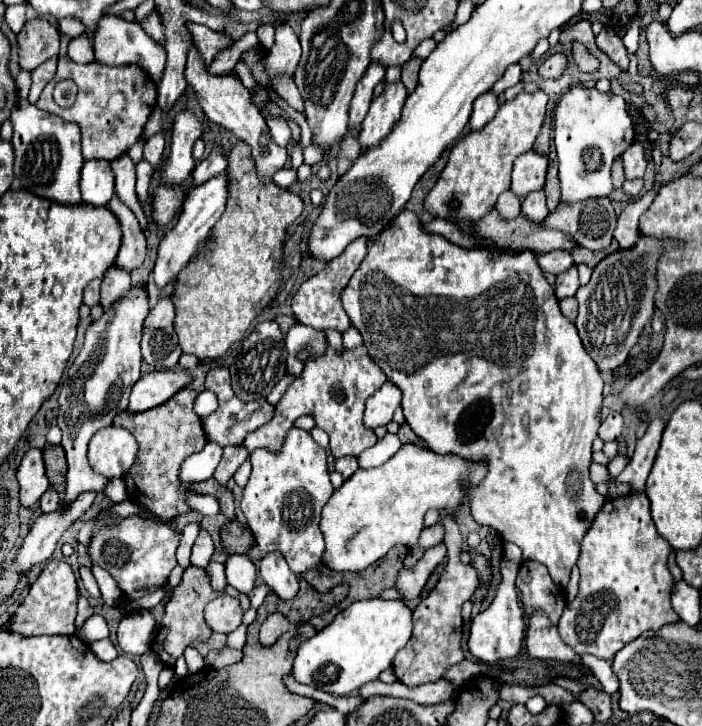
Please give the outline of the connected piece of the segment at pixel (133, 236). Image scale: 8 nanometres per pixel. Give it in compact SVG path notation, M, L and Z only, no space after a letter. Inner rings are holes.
M117 197L109 201L109 209L113 209L113 213L117 215L123 227L123 241L117 255L117 267L131 273L143 265L145 253L147 253L147 241L139 229L137 219L133 217L133 211L125 209L125 205L117 201Z

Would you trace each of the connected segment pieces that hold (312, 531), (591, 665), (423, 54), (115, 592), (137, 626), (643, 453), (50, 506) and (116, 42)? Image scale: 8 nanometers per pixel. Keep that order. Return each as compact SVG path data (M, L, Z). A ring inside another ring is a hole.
M291 429L285 437L285 445L279 453L271 453L267 449L257 449L251 453L249 457L253 471L251 477L243 489L243 499L241 499L241 511L245 513L247 525L255 535L255 545L263 551L263 553L271 553L271 551L281 551L289 563L289 569L301 577L301 573L317 567L323 561L323 553L325 553L325 541L323 541L323 533L321 533L321 513L323 507L327 505L327 501L333 495L333 485L329 481L329 469L327 469L327 453L325 449L321 449L309 431L305 429Z
M581 655L581 657L583 657L583 665L589 669L589 673L593 677L597 677L599 683L603 685L603 691L613 695L619 689L619 683L617 683L617 677L611 671L611 663L609 661L601 661L597 657L589 657L589 655Z
M425 39L425 41L421 41L421 43L419 43L417 47L415 47L415 51L413 51L413 55L411 55L411 57L419 57L419 59L427 59L433 47L435 47L435 41L433 41L433 39Z
M93 565L91 571L93 571L93 575L95 575L97 583L99 583L99 589L101 589L101 595L103 595L105 605L117 605L123 599L123 595L119 591L115 579L105 569L101 569L99 565Z
M137 609L137 611L127 613L127 617L121 619L119 631L117 631L121 653L143 655L145 651L149 651L155 631L157 631L157 625L149 609Z
M653 419L649 423L647 433L635 445L635 453L633 453L629 465L615 478L615 481L631 485L631 493L641 493L645 489L645 481L647 481L651 465L655 461L663 429L665 429L665 421L661 421L661 419Z
M49 487L49 489L43 493L43 497L41 497L41 501L39 501L39 507L41 507L43 513L55 511L55 509L59 507L59 495L57 495L57 491L55 491L53 487Z
M109 15L101 21L101 29L95 33L95 61L109 67L139 65L153 81L159 81L165 69L165 49L157 45L139 23L129 23L117 15Z

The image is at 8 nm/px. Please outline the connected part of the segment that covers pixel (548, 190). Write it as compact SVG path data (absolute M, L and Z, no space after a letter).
M555 151L549 155L549 171L547 171L547 183L545 183L545 195L547 195L547 209L549 213L555 213L559 205L559 181L557 181L557 157Z

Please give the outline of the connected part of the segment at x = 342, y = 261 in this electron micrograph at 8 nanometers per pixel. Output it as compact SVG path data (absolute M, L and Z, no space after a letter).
M359 237L355 239L339 257L331 259L323 271L319 271L317 275L309 277L301 289L295 293L293 297L293 313L295 313L295 319L303 325L309 325L313 329L321 329L321 331L327 331L327 329L335 329L339 331L341 335L351 327L351 321L347 317L347 313L343 311L341 303L339 303L339 293L347 287L349 279L353 277L353 273L357 271L357 267L361 265L361 261L365 259L367 255L367 245L369 245L369 239L365 237Z

